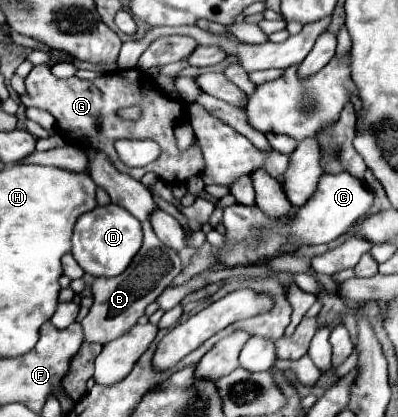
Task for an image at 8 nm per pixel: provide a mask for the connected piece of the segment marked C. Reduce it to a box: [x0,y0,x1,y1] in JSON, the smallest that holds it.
[218,173,374,267]

